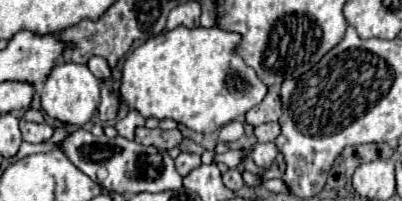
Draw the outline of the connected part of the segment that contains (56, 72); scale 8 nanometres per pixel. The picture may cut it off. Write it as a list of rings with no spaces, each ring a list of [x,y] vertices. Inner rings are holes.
[[[79,63],[55,65],[41,91],[41,107],[53,119],[83,127],[99,107],[99,81],[87,69],[87,65],[79,65]]]

